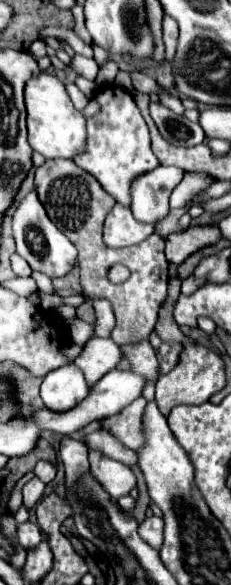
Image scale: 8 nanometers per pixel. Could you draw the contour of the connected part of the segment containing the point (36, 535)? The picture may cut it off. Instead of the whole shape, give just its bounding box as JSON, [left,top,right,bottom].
[18,522,42,548]

